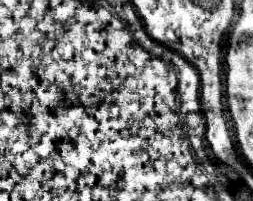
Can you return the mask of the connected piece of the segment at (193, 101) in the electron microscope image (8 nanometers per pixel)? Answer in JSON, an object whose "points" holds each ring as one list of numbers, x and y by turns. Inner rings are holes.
{"points":[[178,54,174,56,174,66,178,68,180,114,200,112,200,74,198,70]]}

